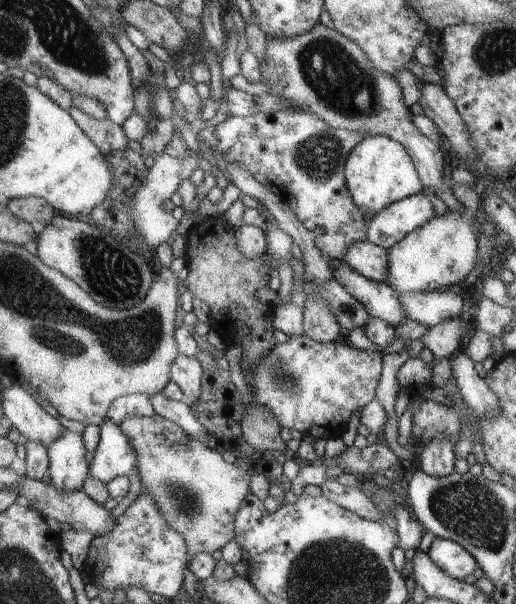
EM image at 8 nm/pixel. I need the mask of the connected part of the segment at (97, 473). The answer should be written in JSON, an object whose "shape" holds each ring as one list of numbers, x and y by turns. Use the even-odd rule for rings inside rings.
{"shape":[[106,419,100,425,100,440,93,455,89,456,89,476,107,484,119,475,129,475,135,471,136,454,130,440,123,434,120,425]]}

